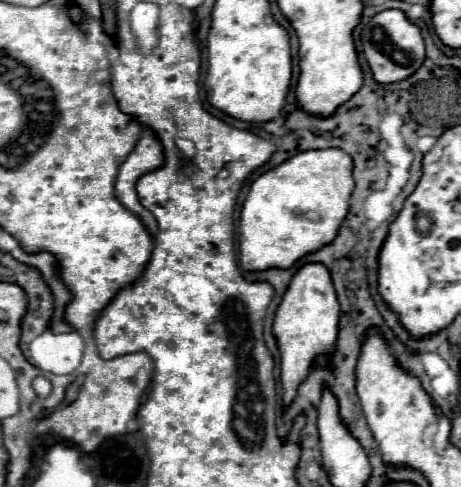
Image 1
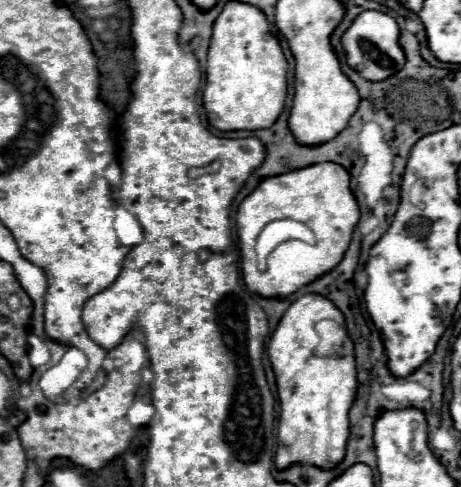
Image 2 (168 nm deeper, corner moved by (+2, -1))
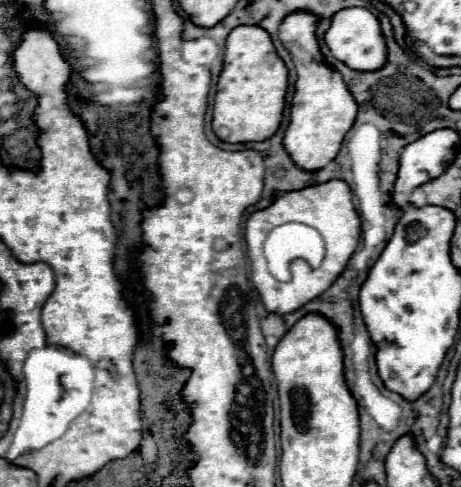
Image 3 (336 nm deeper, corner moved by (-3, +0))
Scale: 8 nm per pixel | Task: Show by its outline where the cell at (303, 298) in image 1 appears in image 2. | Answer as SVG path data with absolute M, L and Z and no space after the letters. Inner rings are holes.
M304 294L292 302L292 306L284 312L280 318L270 344L268 344L268 358L276 376L276 388L278 388L278 400L280 400L280 422L278 422L278 450L276 450L276 468L286 470L294 464L300 466L316 466L320 470L332 470L336 468L344 456L346 456L346 442L350 436L350 420L348 412L356 400L358 382L356 382L356 366L354 366L354 352L352 342L346 342L336 356L318 356L318 332L314 330L318 320L334 320L340 326L344 326L342 312L324 296L320 294Z

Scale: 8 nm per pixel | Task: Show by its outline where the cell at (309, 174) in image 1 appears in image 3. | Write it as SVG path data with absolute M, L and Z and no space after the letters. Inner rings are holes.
M331 179L329 183L303 187L301 191L287 191L285 195L277 195L277 199L273 199L273 203L269 207L253 211L245 225L245 241L247 241L249 261L251 261L251 281L253 281L255 289L259 291L265 309L271 313L283 315L283 313L297 311L301 305L305 305L307 301L321 295L347 267L349 257L353 255L353 251L359 243L359 237L361 237L361 219L355 211L355 205L351 199L351 189L341 179ZM289 221L297 221L297 223L315 227L325 239L327 253L325 253L323 263L317 269L311 269L301 259L293 261L291 263L291 281L281 283L267 271L267 263L263 257L263 241L273 227L289 223Z

